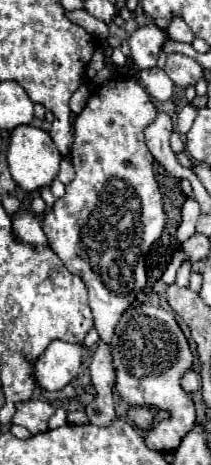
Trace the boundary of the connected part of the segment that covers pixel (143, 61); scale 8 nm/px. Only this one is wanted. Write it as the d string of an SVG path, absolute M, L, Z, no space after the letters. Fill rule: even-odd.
M145 24L131 34L129 38L131 58L139 70L157 66L157 56L161 52L163 42L165 42L165 32L151 24Z

